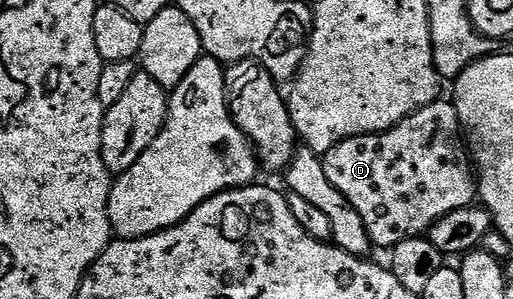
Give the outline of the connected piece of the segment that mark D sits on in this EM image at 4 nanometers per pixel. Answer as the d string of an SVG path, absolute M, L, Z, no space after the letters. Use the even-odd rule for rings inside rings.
M439 98L433 104L423 106L418 112L403 118L403 122L399 122L394 128L389 128L385 132L373 132L369 136L356 136L355 138L347 138L343 142L339 142L331 151L324 153L323 170L327 170L327 178L331 178L331 186L335 186L335 190L339 190L339 194L343 194L343 198L347 198L347 202L351 202L351 206L355 206L355 210L359 210L359 218L363 218L363 226L367 226L367 234L370 241L376 247L378 244L379 247L385 248L385 250L391 250L399 242L409 240L413 236L425 236L428 233L429 227L435 221L442 220L444 216L451 214L455 210L463 210L470 207L479 196L475 165L467 147L466 137L463 135L457 107L445 98Z

